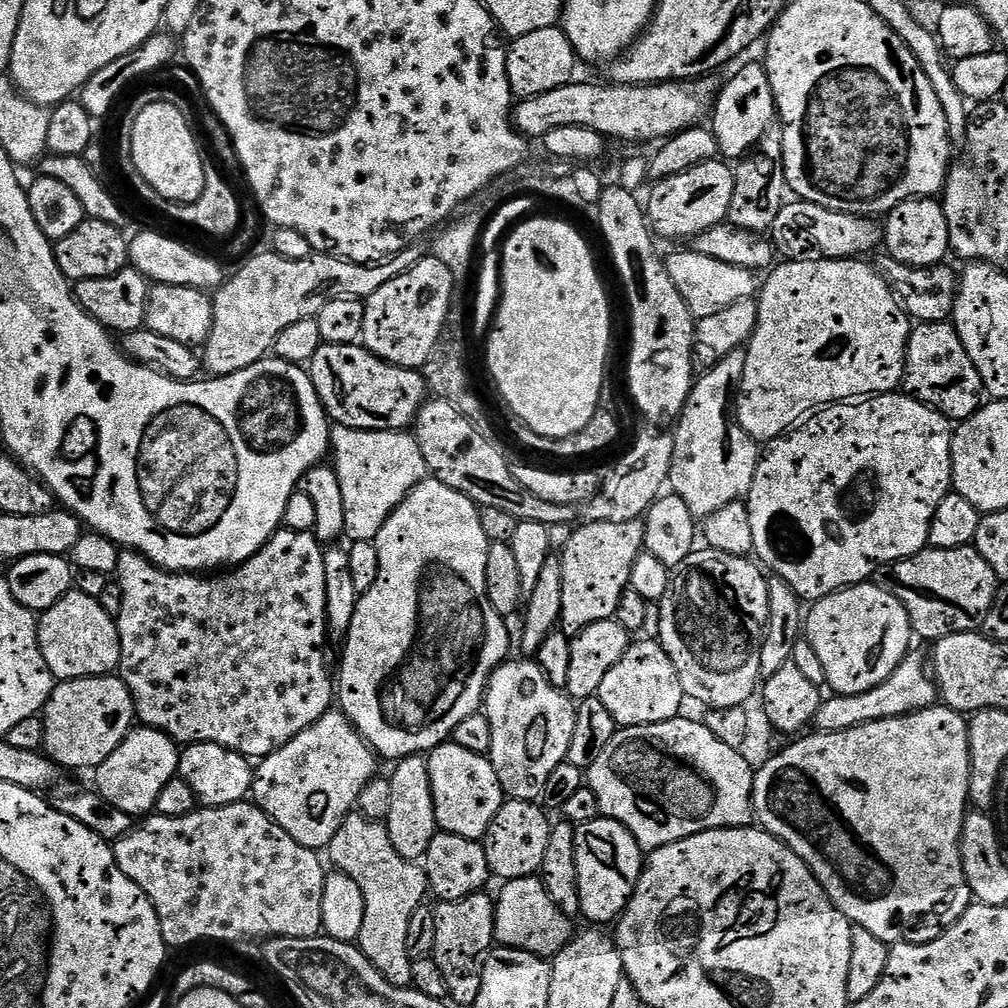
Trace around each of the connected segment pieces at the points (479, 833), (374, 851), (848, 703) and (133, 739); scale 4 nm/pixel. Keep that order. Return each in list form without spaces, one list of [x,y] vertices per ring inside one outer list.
[[[451,742],[440,744],[426,756],[430,784],[433,786],[439,831],[458,834],[462,838],[483,841],[498,810],[504,805],[506,793],[500,785],[496,767],[488,756],[479,756]]]
[[[349,814],[344,817],[338,834],[328,844],[327,859],[332,859],[331,867],[338,872],[345,872],[358,886],[362,886],[362,898],[366,902],[366,918],[360,931],[358,947],[370,958],[370,962],[378,969],[391,984],[406,988],[412,982],[413,957],[408,950],[408,931],[410,920],[416,909],[425,903],[424,895],[429,895],[428,876],[419,863],[402,858],[394,848],[394,843],[388,837],[387,827],[381,821],[368,820],[359,814]]]
[[[915,654],[909,655],[900,666],[878,686],[862,694],[849,696],[829,695],[821,703],[820,710],[814,721],[815,727],[822,732],[845,732],[870,722],[878,722],[886,718],[898,718],[906,714],[914,714],[918,710],[935,708],[938,704],[938,689],[933,673],[927,663],[920,664]]]
[[[147,726],[133,727],[128,737],[94,770],[95,791],[110,806],[122,810],[133,818],[144,818],[155,809],[162,790],[171,780],[177,779],[180,771],[180,753],[175,740],[164,732]]]

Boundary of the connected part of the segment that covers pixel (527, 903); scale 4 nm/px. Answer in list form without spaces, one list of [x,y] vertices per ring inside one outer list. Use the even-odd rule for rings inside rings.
[[[527,876],[503,885],[496,905],[496,940],[506,948],[524,948],[536,956],[551,958],[568,945],[573,921],[557,906],[543,880]]]

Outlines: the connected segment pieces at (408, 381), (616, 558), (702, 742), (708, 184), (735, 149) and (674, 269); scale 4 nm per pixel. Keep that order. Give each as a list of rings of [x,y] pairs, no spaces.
[[[359,343],[321,344],[318,354],[314,354],[314,358],[310,361],[310,375],[314,382],[314,390],[320,396],[324,411],[329,417],[337,425],[358,432],[398,432],[407,429],[415,425],[420,408],[430,396],[430,389],[423,371],[394,366],[378,358]]]
[[[639,519],[626,522],[584,522],[562,551],[562,614],[559,627],[570,638],[594,622],[611,620],[620,599],[630,588],[634,562],[645,551],[644,526]]]
[[[684,719],[620,728],[610,746],[602,750],[602,758],[586,769],[586,784],[598,798],[600,816],[626,826],[644,850],[670,846],[670,842],[711,828],[751,827],[756,820],[752,800],[754,768],[748,765],[744,752],[722,742],[699,719]]]
[[[714,159],[702,166],[694,166],[694,170],[655,181],[648,200],[646,196],[646,215],[653,233],[668,240],[691,241],[714,226],[725,223],[730,198],[734,198],[735,177],[735,171],[727,163]]]
[[[763,63],[748,64],[740,68],[728,80],[728,85],[719,89],[714,101],[714,111],[710,116],[710,127],[720,147],[720,156],[728,162],[739,162],[749,155],[759,144],[762,134],[766,134],[777,123],[778,113],[776,110],[776,99],[774,90],[770,86],[768,72],[764,69]]]
[[[695,250],[667,253],[664,265],[674,286],[678,286],[678,294],[682,294],[682,302],[686,302],[697,321],[726,310],[739,300],[753,298],[758,292],[758,276],[753,269],[718,262],[718,258],[706,258],[706,254]]]

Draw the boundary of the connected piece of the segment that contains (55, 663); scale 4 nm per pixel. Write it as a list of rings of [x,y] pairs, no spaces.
[[[73,590],[64,595],[54,606],[50,606],[50,610],[39,613],[36,629],[42,658],[46,658],[46,666],[57,681],[81,680],[87,676],[107,676],[119,669],[120,635],[116,629],[113,613],[108,613],[100,603],[97,597]]]

